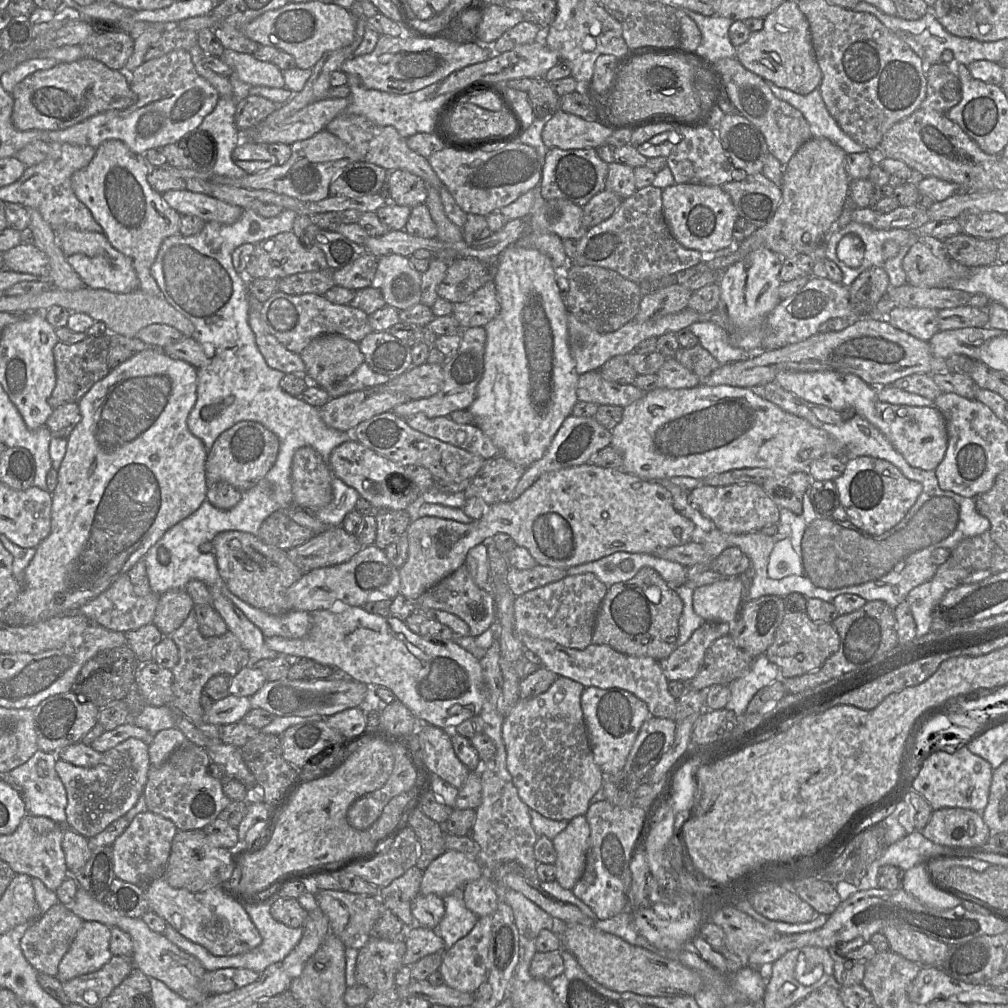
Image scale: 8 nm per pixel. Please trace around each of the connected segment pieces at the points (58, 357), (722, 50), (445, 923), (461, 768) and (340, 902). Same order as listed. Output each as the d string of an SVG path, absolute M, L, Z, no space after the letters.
M87 335L85 339L74 344L59 341L55 345L53 355L55 360L56 384L48 399L48 403L53 409L66 403L78 403L97 381L104 378L110 372L107 364L110 346L111 342L107 335Z
M677 9L681 16L690 17L701 32L701 50L710 60L736 57L737 47L729 39L729 28L734 20L717 15L705 16L688 9Z
M463 889L443 897L445 914L436 928L443 939L445 950L465 937L475 926L478 917L464 904Z
M418 721L418 736L426 771L460 789L470 771L455 755L449 731Z
M314 890L319 908L329 920L330 932L336 935L345 947L362 948L370 938L370 931L382 912L377 896L365 896L343 890Z

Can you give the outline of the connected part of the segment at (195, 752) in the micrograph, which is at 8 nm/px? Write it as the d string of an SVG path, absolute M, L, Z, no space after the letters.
M187 741L178 747L162 766L150 767L144 788L144 798L148 810L172 821L181 831L205 828L206 825L218 818L219 813L231 802L223 792L220 780L208 775L206 769L210 763L211 760L202 747Z

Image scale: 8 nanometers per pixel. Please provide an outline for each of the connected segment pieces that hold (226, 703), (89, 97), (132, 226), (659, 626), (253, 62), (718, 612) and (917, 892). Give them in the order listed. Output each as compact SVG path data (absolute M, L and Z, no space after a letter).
M229 694L213 703L205 712L205 721L218 726L231 724L243 720L251 709L250 697Z
M89 57L68 63L58 62L52 68L36 71L18 83L11 96L14 102L12 124L20 131L62 130L109 110L124 110L136 101L136 96L130 89L128 73L110 69L102 62Z
M108 140L96 148L94 157L85 168L72 175L71 186L78 200L89 209L102 228L110 245L131 260L139 280L139 289L153 296L162 296L150 269L162 242L179 233L180 214L162 199L161 194L151 188L147 181L149 170L150 166L144 155L132 152L119 140Z
M643 567L633 578L608 587L596 616L592 643L609 645L629 656L664 660L679 647L682 611L683 601L675 588L653 568Z
M225 49L220 59L235 72L240 80L250 86L284 88L282 71L272 62L257 60L252 54Z
M739 576L724 577L693 592L693 609L705 622L732 624L743 603L743 582Z
M917 864L905 871L902 888L921 903L940 910L953 909L958 905L966 910L987 914L979 904L961 899L937 885L929 872L929 866Z

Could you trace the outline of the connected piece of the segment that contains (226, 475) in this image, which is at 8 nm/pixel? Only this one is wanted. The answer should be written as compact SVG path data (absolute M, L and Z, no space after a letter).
M241 421L222 432L208 451L205 472L208 484L226 482L242 491L264 479L276 461L279 450L277 436L255 421Z

